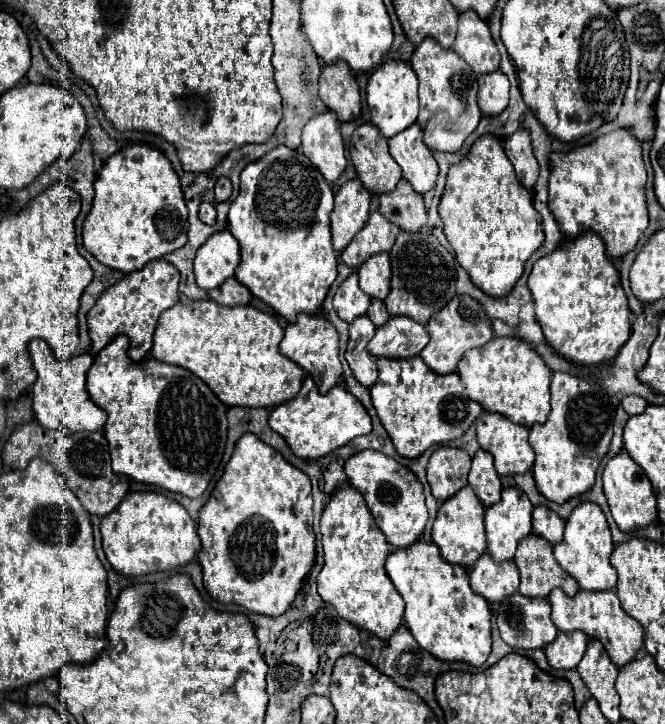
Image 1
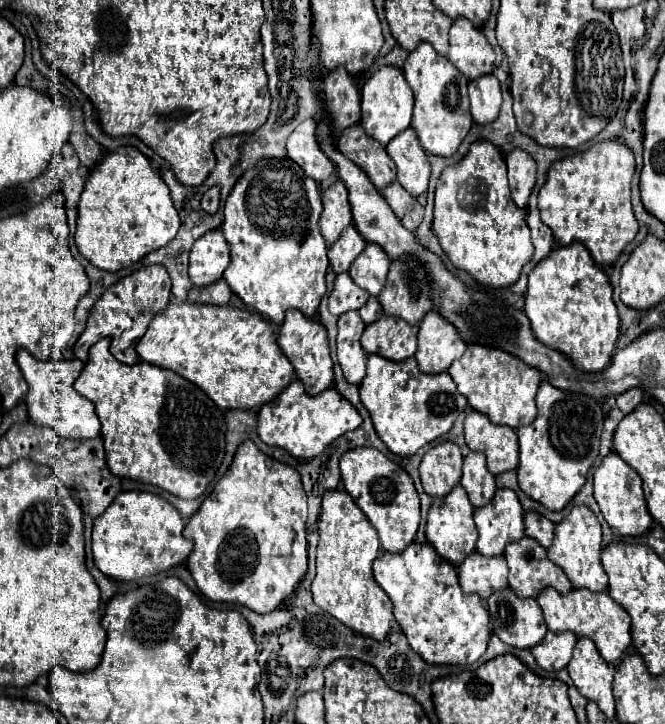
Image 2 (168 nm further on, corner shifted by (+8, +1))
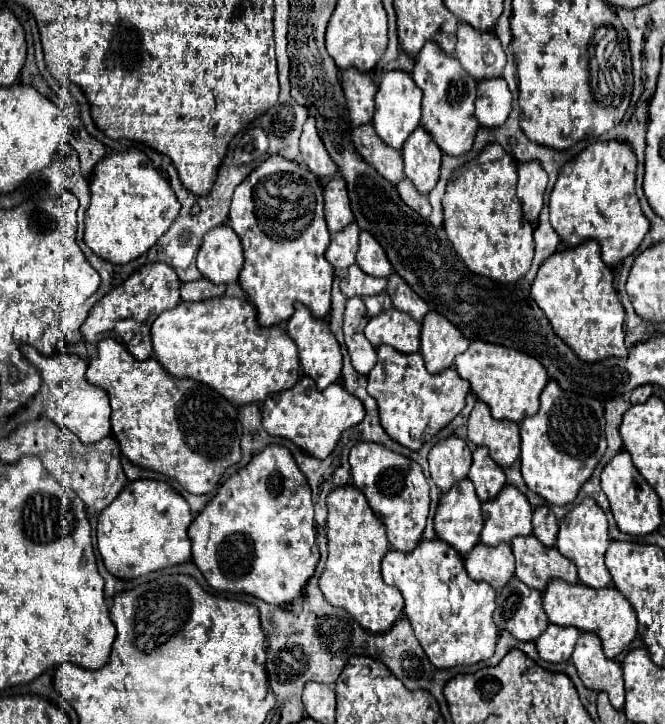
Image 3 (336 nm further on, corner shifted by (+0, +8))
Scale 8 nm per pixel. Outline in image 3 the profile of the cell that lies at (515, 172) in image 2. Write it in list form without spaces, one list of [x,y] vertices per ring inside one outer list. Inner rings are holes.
[[[523,162],[517,168],[519,182],[517,182],[517,198],[523,208],[523,216],[535,224],[541,208],[543,208],[543,196],[547,188],[547,172],[537,162]]]

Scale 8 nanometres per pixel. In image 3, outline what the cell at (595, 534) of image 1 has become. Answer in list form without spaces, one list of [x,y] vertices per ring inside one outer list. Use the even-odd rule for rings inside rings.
[[[593,498],[583,500],[577,504],[563,520],[561,520],[561,530],[557,536],[557,548],[563,556],[575,562],[579,570],[579,580],[591,588],[607,588],[611,586],[611,574],[605,566],[605,550],[609,548],[609,532],[607,532],[607,516],[605,512],[595,504]]]

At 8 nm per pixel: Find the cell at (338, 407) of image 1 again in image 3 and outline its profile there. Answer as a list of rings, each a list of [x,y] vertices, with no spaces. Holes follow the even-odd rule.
[[[301,376],[301,380],[279,394],[271,394],[263,404],[263,428],[271,436],[289,438],[309,456],[325,460],[333,448],[337,446],[341,434],[359,424],[363,420],[363,404],[353,394],[349,394],[341,384],[331,384],[323,392],[315,388],[315,382],[309,376]]]

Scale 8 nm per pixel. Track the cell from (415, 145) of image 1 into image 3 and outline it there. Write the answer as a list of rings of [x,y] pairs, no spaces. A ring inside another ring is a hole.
[[[419,126],[403,146],[405,160],[405,176],[415,184],[421,194],[429,194],[439,180],[441,166],[441,150],[433,142],[433,138]]]

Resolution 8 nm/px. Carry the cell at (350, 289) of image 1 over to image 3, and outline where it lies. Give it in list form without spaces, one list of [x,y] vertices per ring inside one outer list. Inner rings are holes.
[[[357,264],[349,266],[345,276],[341,278],[341,292],[347,296],[347,298],[353,298],[353,296],[371,296],[371,294],[379,294],[383,292],[387,286],[387,278],[375,278],[375,276],[369,276],[365,274]]]

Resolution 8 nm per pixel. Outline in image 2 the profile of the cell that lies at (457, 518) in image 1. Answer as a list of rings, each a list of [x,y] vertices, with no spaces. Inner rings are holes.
[[[457,485],[449,495],[443,499],[435,499],[431,503],[429,515],[427,515],[427,527],[425,527],[427,543],[435,547],[435,551],[447,559],[451,565],[461,565],[473,551],[477,543],[477,527],[473,521],[473,505],[461,485]]]

